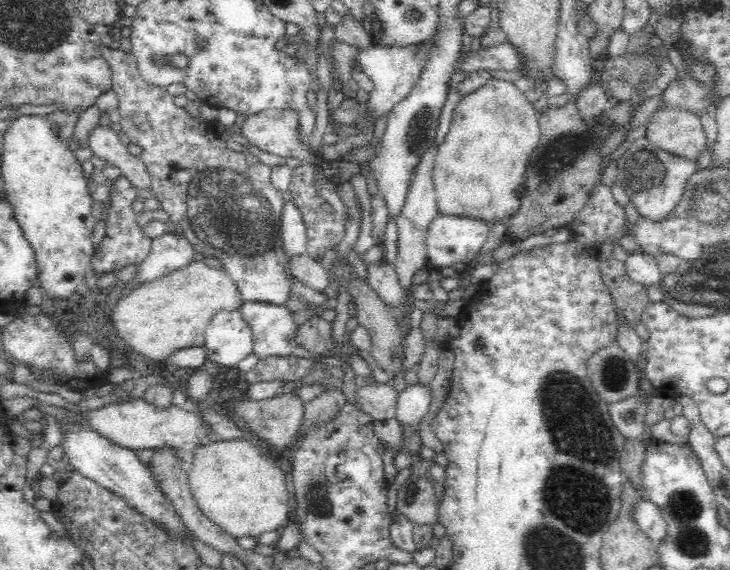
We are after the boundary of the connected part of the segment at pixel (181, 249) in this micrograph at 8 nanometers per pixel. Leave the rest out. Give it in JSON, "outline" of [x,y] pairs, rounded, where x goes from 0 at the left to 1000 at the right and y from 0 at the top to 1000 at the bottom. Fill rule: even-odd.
{"outline":[[[249,407],[227,409],[207,423],[205,446],[192,461],[189,481],[178,504],[185,505],[197,493],[225,484],[241,470],[260,463],[266,456],[266,430]]]}

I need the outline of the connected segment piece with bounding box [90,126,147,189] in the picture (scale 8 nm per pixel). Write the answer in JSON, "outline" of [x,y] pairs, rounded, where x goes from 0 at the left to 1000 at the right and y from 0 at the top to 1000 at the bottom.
{"outline":[[[134,223],[125,239],[127,272],[144,281],[149,293],[156,293],[162,305],[170,307],[189,332],[201,330],[200,296],[189,275],[174,265],[153,225]]]}

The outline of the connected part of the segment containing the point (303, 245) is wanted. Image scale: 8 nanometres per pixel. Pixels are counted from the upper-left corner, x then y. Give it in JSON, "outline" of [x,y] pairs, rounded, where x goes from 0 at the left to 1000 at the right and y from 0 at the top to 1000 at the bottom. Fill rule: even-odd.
{"outline":[[[390,340],[390,356],[385,375],[384,423],[386,423],[384,433],[392,453],[427,449],[422,435],[416,388],[393,340]]]}

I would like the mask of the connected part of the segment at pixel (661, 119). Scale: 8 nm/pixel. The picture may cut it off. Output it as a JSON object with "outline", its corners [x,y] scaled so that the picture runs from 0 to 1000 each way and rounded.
{"outline":[[[899,195],[885,221],[884,240],[929,279],[953,288],[968,263],[970,249],[959,209],[937,195]]]}

